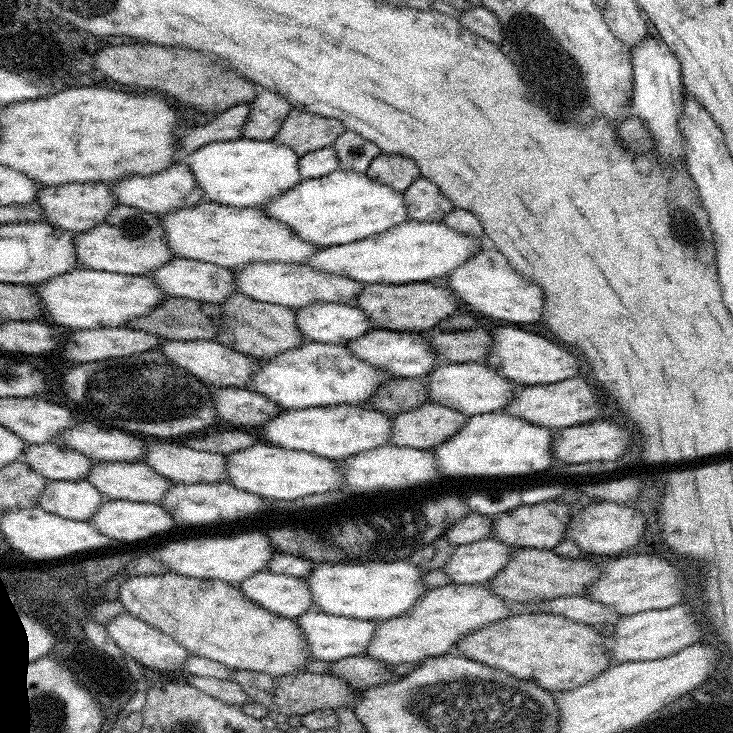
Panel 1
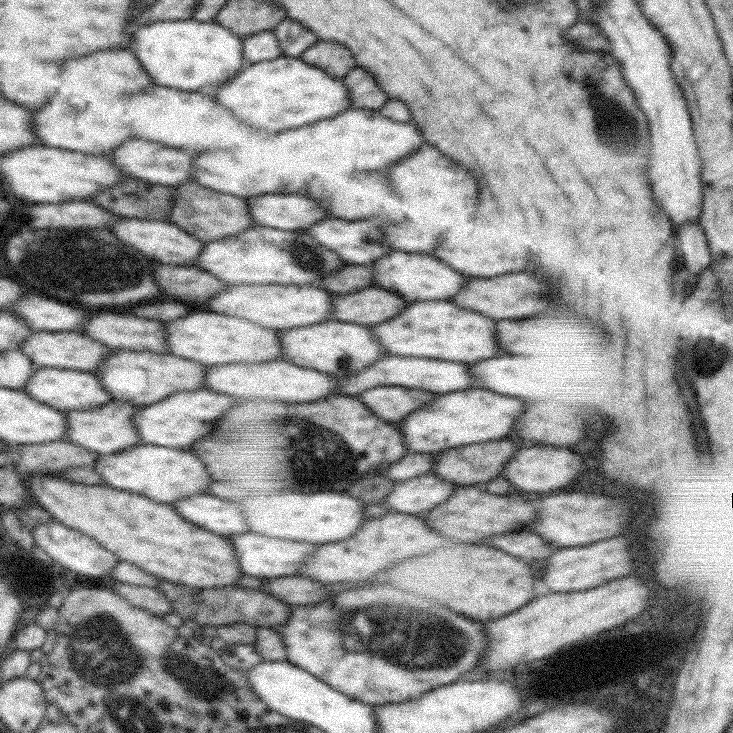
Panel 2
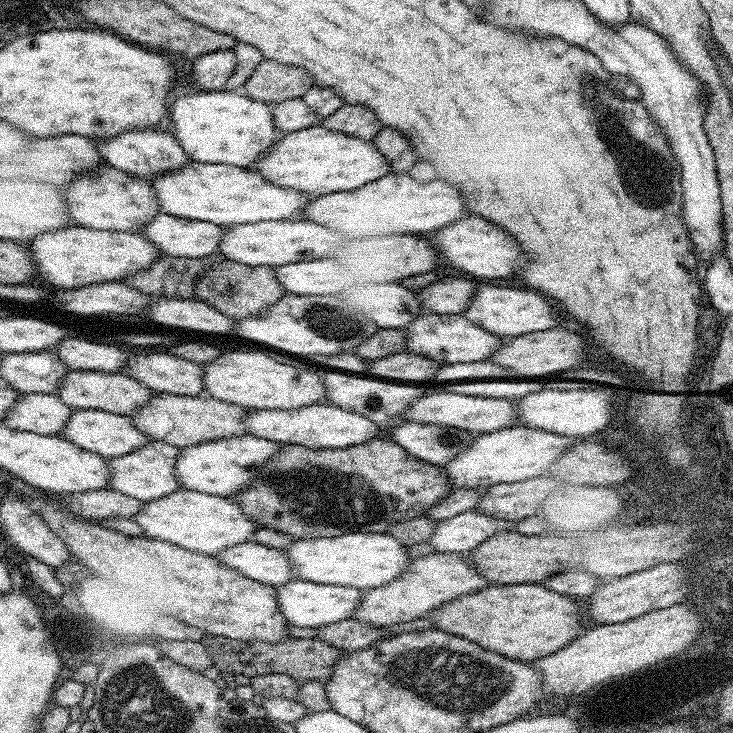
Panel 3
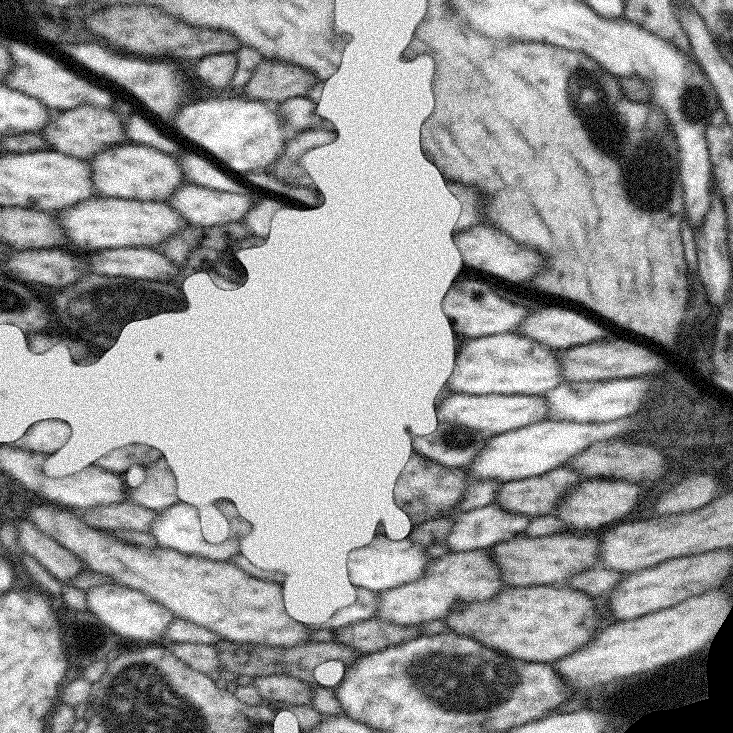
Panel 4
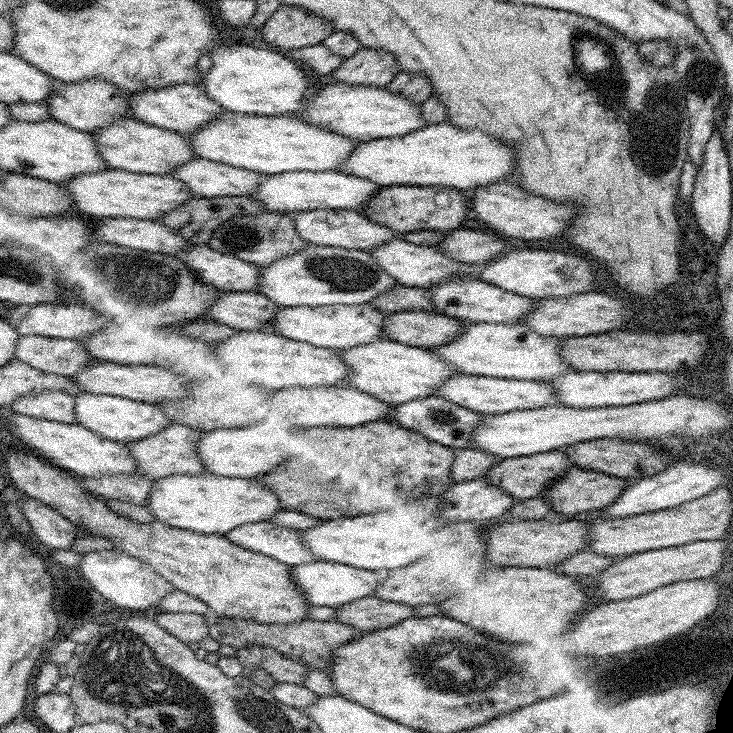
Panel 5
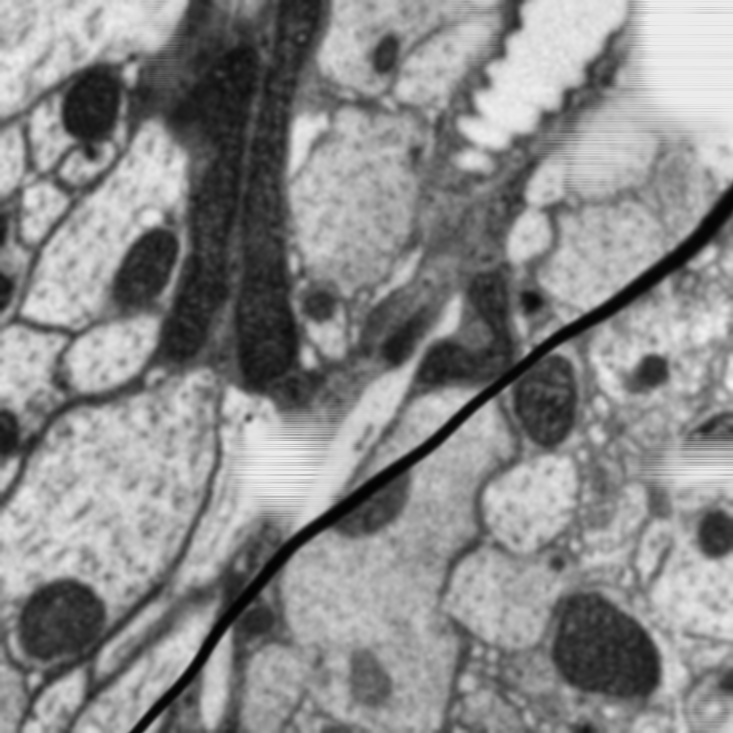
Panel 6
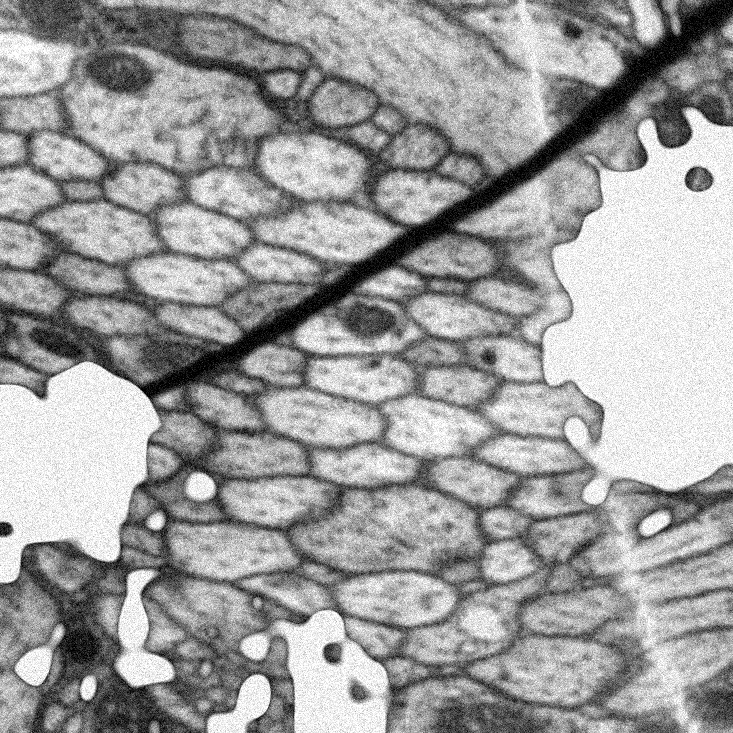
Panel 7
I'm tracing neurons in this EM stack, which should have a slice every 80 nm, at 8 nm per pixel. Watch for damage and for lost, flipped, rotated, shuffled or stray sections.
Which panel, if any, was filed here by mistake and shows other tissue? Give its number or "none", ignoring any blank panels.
6

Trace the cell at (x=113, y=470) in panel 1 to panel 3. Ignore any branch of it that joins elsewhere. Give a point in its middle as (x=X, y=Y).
(x=118, y=394)

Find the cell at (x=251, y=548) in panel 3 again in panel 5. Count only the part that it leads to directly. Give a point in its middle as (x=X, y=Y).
(x=286, y=547)

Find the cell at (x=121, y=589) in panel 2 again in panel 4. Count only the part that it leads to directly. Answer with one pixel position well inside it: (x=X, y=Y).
(x=205, y=659)

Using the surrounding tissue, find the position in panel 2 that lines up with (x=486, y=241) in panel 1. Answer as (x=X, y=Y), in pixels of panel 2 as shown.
(x=415, y=135)

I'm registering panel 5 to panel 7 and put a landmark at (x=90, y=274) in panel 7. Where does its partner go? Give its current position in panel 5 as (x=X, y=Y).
(x=52, y=197)

